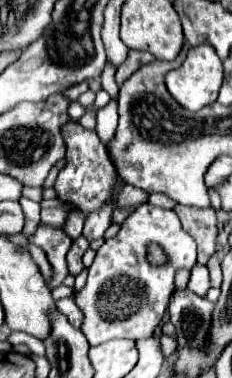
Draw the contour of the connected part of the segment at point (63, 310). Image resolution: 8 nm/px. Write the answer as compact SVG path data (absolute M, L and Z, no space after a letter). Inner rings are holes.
M72 296L58 300L58 302L56 302L56 308L58 308L60 314L64 314L64 316L68 318L68 322L70 322L74 328L80 328L80 324L82 324L82 314L80 314L76 302L72 300Z

